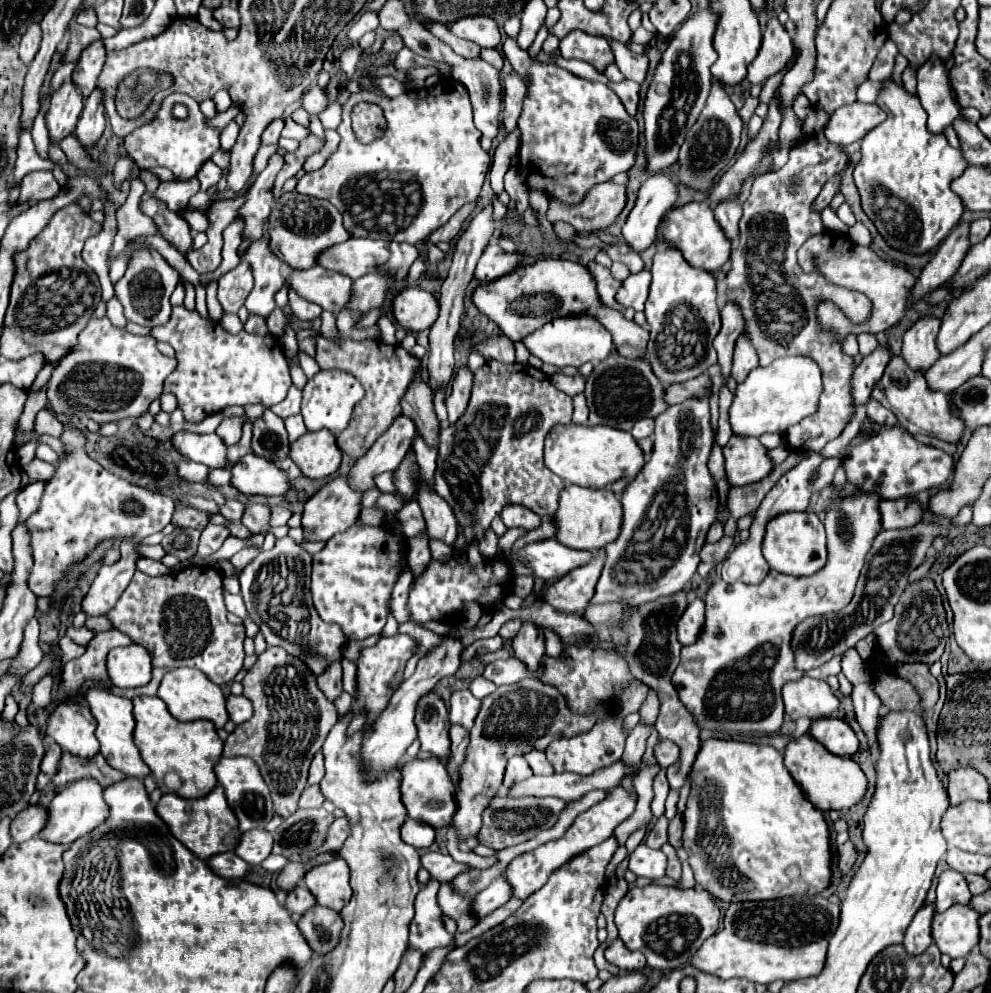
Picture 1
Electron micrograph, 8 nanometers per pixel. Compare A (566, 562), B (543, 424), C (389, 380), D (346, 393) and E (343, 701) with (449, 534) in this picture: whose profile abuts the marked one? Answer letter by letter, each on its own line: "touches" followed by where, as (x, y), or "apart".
A: apart
B: touches (446, 503)
C: apart
D: apart
E: apart

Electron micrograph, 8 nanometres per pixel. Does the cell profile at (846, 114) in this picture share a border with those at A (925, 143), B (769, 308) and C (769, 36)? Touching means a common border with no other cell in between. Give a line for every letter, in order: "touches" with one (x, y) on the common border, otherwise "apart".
A: touches (881, 123)
B: touches (830, 140)
C: apart

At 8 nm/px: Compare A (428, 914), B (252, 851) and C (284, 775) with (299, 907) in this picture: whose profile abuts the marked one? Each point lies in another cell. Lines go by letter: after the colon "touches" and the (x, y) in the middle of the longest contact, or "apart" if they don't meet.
A: apart
B: apart
C: apart

